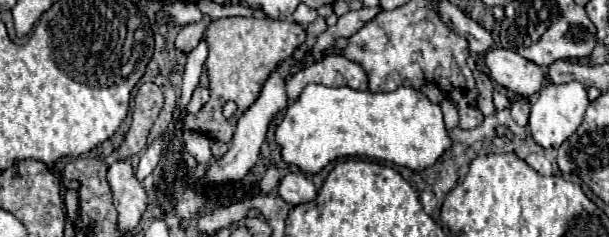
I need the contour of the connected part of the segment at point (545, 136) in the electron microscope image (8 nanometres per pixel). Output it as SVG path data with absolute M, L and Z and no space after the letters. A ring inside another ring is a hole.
M568 82L568 84L548 84L544 86L536 100L532 100L530 106L530 120L528 128L532 132L532 138L542 146L542 148L560 148L560 144L578 130L578 126L584 120L586 108L590 100L586 94L586 88L580 82Z

